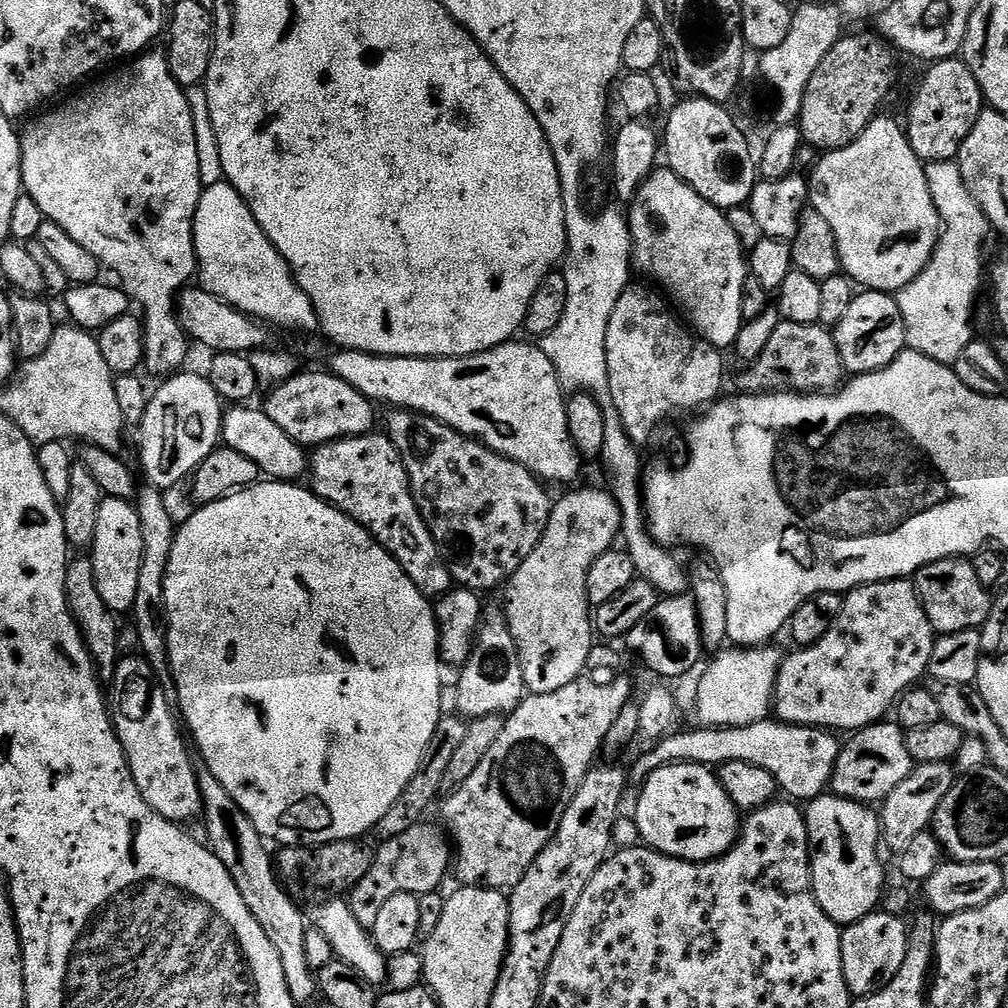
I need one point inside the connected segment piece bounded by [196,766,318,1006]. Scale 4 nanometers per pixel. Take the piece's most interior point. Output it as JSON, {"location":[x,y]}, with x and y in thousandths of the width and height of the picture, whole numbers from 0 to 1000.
{"location":[234,835]}

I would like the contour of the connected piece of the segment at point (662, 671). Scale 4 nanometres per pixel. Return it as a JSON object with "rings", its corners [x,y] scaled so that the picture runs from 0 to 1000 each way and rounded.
{"rings":[[[686,590],[661,591],[652,594],[649,605],[629,621],[621,632],[623,643],[647,667],[652,667],[652,672],[679,671],[690,663],[694,655],[696,640],[694,637],[694,622],[692,621],[692,605]]]}

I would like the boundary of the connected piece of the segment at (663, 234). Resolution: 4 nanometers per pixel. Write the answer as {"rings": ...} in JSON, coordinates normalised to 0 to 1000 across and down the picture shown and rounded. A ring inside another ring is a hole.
{"rings":[[[659,165],[652,166],[651,170],[646,171],[643,176],[639,178],[638,185],[631,189],[631,194],[625,199],[624,206],[627,207],[622,207],[621,217],[623,219],[623,226],[627,230],[627,260],[630,269],[633,268],[637,273],[644,274],[644,276],[648,278],[648,280],[646,279],[648,283],[656,282],[656,284],[651,284],[654,284],[657,287],[658,293],[670,303],[674,313],[682,318],[686,328],[689,330],[689,332],[695,333],[697,337],[704,339],[709,345],[715,347],[725,346],[730,340],[730,336],[734,330],[734,324],[740,320],[736,315],[736,288],[738,287],[738,282],[744,277],[744,266],[740,261],[739,247],[734,245],[734,241],[728,232],[728,228],[724,228],[724,220],[722,219],[721,213],[719,213],[715,207],[707,204],[704,200],[700,200],[700,196],[696,196],[686,185],[681,181],[677,181],[677,177],[673,177],[673,173],[669,173]]]}

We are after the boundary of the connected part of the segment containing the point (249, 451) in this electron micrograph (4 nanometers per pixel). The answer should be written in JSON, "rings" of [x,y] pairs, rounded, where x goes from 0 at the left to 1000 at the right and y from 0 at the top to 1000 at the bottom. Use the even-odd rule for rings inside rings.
{"rings":[[[230,403],[223,408],[222,423],[220,426],[220,437],[225,443],[236,446],[236,450],[244,450],[244,454],[248,454],[248,458],[252,458],[258,463],[259,469],[263,473],[269,474],[274,478],[294,478],[299,474],[298,471],[305,469],[308,464],[308,452],[299,441],[292,438],[292,435],[288,435],[288,431],[284,431],[284,427],[280,427],[280,423],[275,423],[260,407],[254,409],[250,403]]]}

